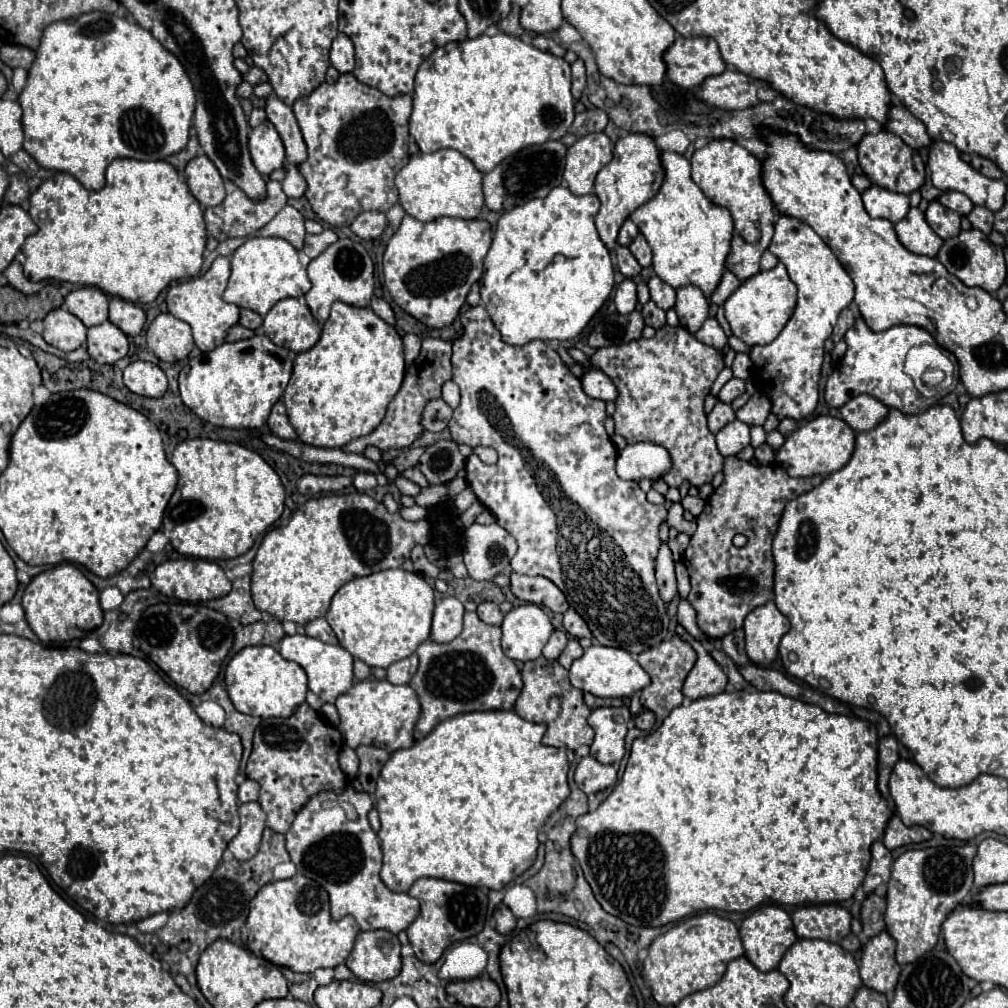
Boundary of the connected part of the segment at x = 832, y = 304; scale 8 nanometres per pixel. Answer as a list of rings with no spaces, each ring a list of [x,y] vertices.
[[[780,215],[770,251],[786,265],[792,283],[798,287],[798,303],[794,315],[782,333],[768,345],[756,345],[750,351],[754,363],[752,377],[756,385],[772,401],[772,413],[780,419],[806,419],[818,405],[818,379],[824,360],[824,341],[844,307],[854,299],[854,283],[832,249],[814,233],[814,229],[800,219]]]

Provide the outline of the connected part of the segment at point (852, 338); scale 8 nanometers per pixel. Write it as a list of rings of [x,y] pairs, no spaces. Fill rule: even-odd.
[[[858,317],[854,327],[848,329],[848,333],[844,335],[844,339],[848,343],[848,351],[842,357],[836,373],[832,373],[826,381],[826,403],[830,407],[842,407],[854,395],[866,393],[876,397],[890,409],[898,409],[902,413],[912,415],[926,411],[936,401],[920,395],[920,391],[914,385],[914,379],[907,379],[907,375],[903,372],[909,348],[916,344],[936,344],[934,337],[928,331],[912,325],[896,325],[890,327],[888,331],[874,333],[872,329],[868,329],[866,321]]]

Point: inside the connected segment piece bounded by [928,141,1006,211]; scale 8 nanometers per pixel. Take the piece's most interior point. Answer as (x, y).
(949, 173)

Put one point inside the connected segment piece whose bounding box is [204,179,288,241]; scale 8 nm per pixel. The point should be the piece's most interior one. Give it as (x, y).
(237, 216)

